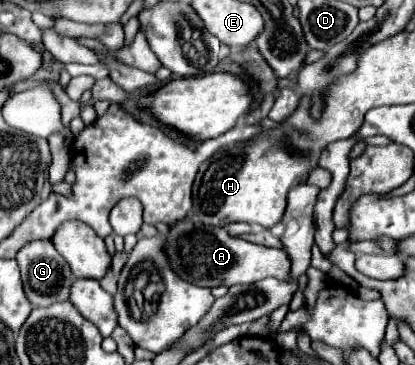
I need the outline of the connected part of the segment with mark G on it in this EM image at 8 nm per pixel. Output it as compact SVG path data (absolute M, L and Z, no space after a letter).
M40 239L40 241L28 243L26 247L22 247L18 251L16 261L22 271L24 293L26 293L28 301L32 303L32 307L50 307L52 303L68 301L70 287L76 277L72 275L72 271L68 271L68 263L64 263L64 259L60 259L60 253L56 251L56 247L52 247L50 239Z

